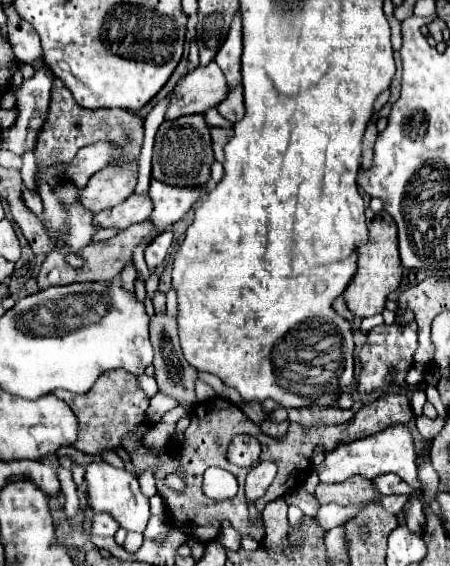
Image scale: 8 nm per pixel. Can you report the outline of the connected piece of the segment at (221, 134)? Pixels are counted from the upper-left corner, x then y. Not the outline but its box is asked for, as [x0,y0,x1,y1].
[211,128,233,162]

